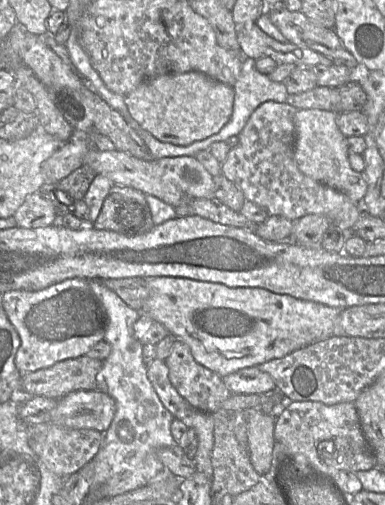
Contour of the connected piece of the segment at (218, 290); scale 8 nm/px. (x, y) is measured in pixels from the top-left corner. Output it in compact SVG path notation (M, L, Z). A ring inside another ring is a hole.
M147 277L148 298L141 313L163 324L176 340L186 343L194 359L221 377L326 340L333 336L336 319L343 309L277 294L263 288L230 288L224 284L180 277Z

